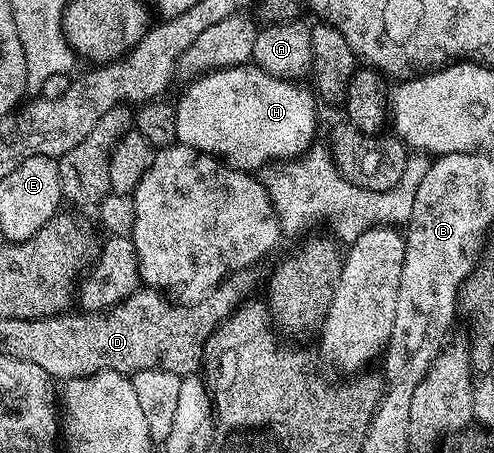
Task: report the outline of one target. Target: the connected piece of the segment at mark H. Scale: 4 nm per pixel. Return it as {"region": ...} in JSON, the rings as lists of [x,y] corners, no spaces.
{"region":[[[256,66],[218,68],[198,75],[196,79],[186,92],[175,100],[176,143],[185,144],[189,148],[249,170],[253,170],[255,166],[264,167],[270,162],[284,161],[281,160],[284,156],[300,157],[297,156],[300,152],[308,150],[309,143],[317,132],[318,104],[310,89],[309,93],[307,89],[300,88],[300,83],[268,76],[262,68]]]}

